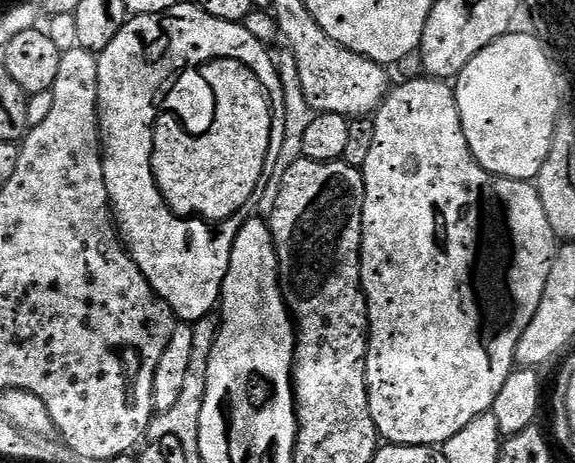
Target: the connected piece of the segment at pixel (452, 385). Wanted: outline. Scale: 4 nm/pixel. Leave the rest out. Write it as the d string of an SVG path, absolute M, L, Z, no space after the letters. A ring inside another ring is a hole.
M418 76L396 89L394 86L383 104L375 110L375 134L369 157L362 168L367 204L363 210L363 292L367 295L369 332L373 338L373 352L367 358L367 390L373 423L384 442L442 447L449 439L453 439L453 435L457 435L457 431L461 431L461 427L473 423L477 415L492 412L494 400L516 368L515 352L519 337L523 334L525 314L529 309L529 305L526 305L527 292L539 269L539 236L545 233L547 220L532 182L497 177L477 163L469 151L469 143L461 127L454 88L446 80Z

